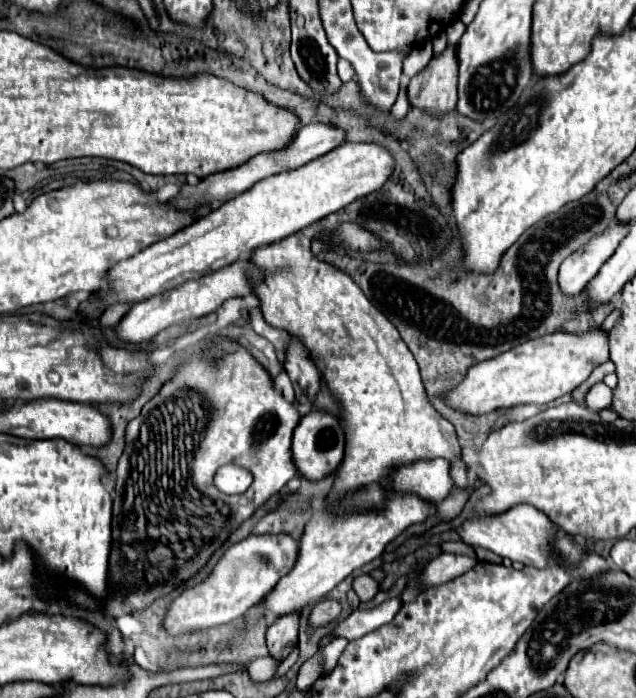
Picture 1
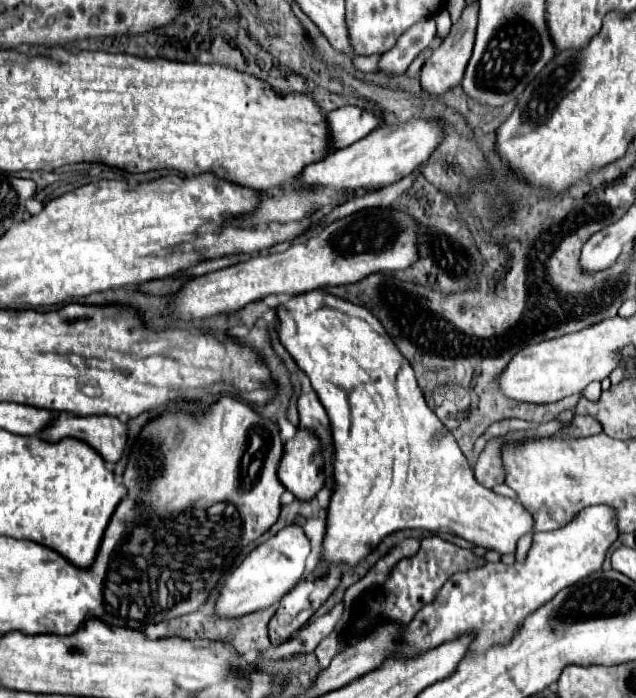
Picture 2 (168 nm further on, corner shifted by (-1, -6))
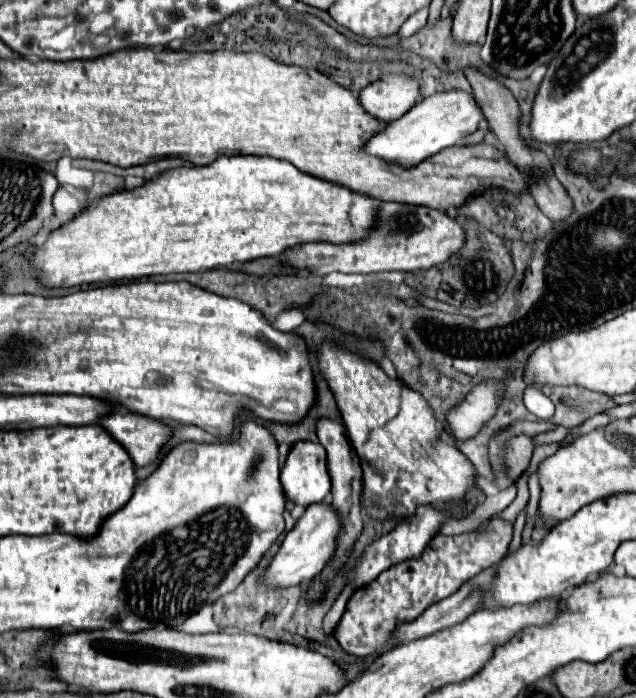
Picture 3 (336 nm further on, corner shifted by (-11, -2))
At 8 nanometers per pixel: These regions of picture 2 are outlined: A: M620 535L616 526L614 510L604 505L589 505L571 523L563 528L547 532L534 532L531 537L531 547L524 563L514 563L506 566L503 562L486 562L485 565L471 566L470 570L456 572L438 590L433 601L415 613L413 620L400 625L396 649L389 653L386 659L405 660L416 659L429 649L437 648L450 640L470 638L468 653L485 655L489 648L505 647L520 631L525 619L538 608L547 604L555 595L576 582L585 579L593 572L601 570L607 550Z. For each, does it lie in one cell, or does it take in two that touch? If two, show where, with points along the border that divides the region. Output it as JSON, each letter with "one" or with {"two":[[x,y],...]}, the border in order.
{"A":"one"}

